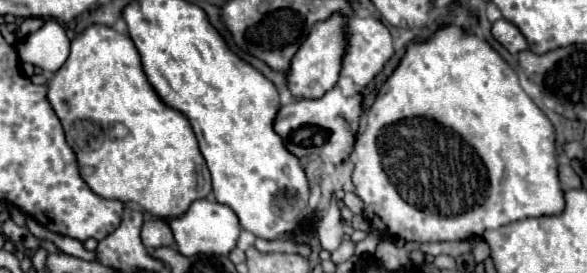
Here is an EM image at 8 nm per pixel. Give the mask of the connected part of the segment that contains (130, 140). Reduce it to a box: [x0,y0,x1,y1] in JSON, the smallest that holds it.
[47,25,209,217]

